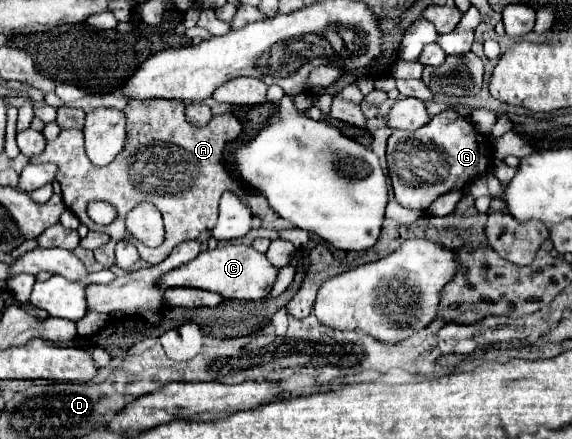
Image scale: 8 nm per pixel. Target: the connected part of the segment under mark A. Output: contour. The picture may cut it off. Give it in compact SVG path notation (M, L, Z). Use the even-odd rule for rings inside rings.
M138 100L128 102L124 114L126 114L126 146L122 152L116 154L116 158L104 166L94 166L84 150L84 136L80 130L62 130L60 136L46 144L46 150L30 158L30 164L44 164L52 162L58 166L56 180L62 186L62 196L66 206L80 218L82 224L86 224L90 230L104 232L110 236L108 244L94 250L96 262L100 262L104 268L114 266L114 246L120 238L132 240L122 220L126 218L128 210L132 206L138 206L138 202L152 202L164 218L166 226L166 238L158 248L148 248L140 242L134 242L134 246L140 252L140 258L148 264L160 264L174 246L178 246L184 240L194 240L202 230L212 230L216 226L218 218L218 200L222 192L230 190L238 194L250 208L254 216L260 216L264 222L272 222L278 218L278 214L268 206L268 200L258 190L248 190L238 178L234 178L224 164L224 148L228 142L240 138L242 124L238 118L230 112L214 116L212 122L206 128L194 128L186 122L184 116L186 104L184 102L164 102L164 100L152 100L150 104L140 104ZM90 200L106 200L112 206L118 208L116 222L108 226L94 224L86 214L86 204Z

